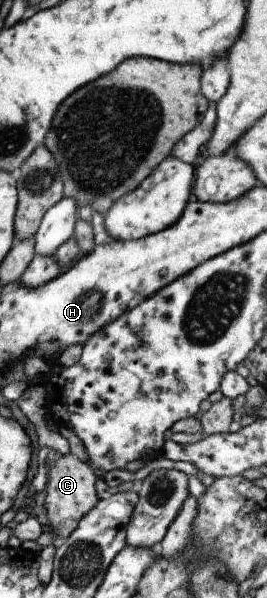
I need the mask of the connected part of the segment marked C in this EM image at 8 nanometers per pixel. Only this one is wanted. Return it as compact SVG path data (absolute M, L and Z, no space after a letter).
M72 454L61 455L54 465L46 467L43 476L46 479L46 514L57 536L56 542L59 543L66 540L74 532L82 516L98 504L99 496L94 487L97 476L88 463Z

